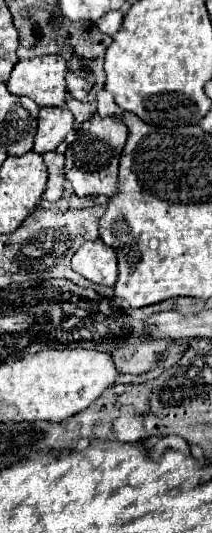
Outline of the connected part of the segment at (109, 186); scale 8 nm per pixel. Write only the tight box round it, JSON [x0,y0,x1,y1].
[65,113,127,197]

